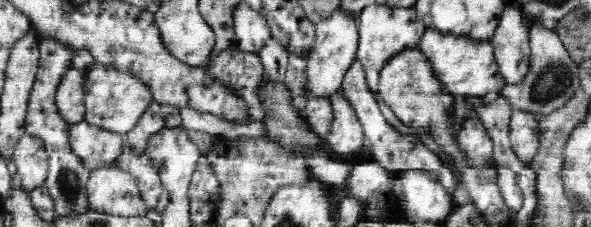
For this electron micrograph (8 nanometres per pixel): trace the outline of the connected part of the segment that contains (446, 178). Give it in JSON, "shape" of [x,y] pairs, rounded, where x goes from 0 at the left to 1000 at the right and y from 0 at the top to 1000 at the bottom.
{"shape":[[[602,256],[601,269],[594,273],[594,295],[587,308],[579,357],[575,414],[597,463],[616,564],[616,599],[624,608],[624,621],[631,630],[631,665],[635,665],[638,718],[650,731],[655,749],[672,762],[690,749],[717,749],[729,762],[736,797],[756,841],[763,890],[766,890],[770,907],[775,903],[772,881],[768,881],[768,846],[775,824],[770,762],[763,744],[750,736],[750,718],[741,687],[726,665],[717,634],[704,634],[704,626],[697,626],[692,604],[679,604],[668,559],[655,542],[645,489],[641,489],[635,427],[631,427],[631,414],[623,396],[616,295],[607,260]]]}

